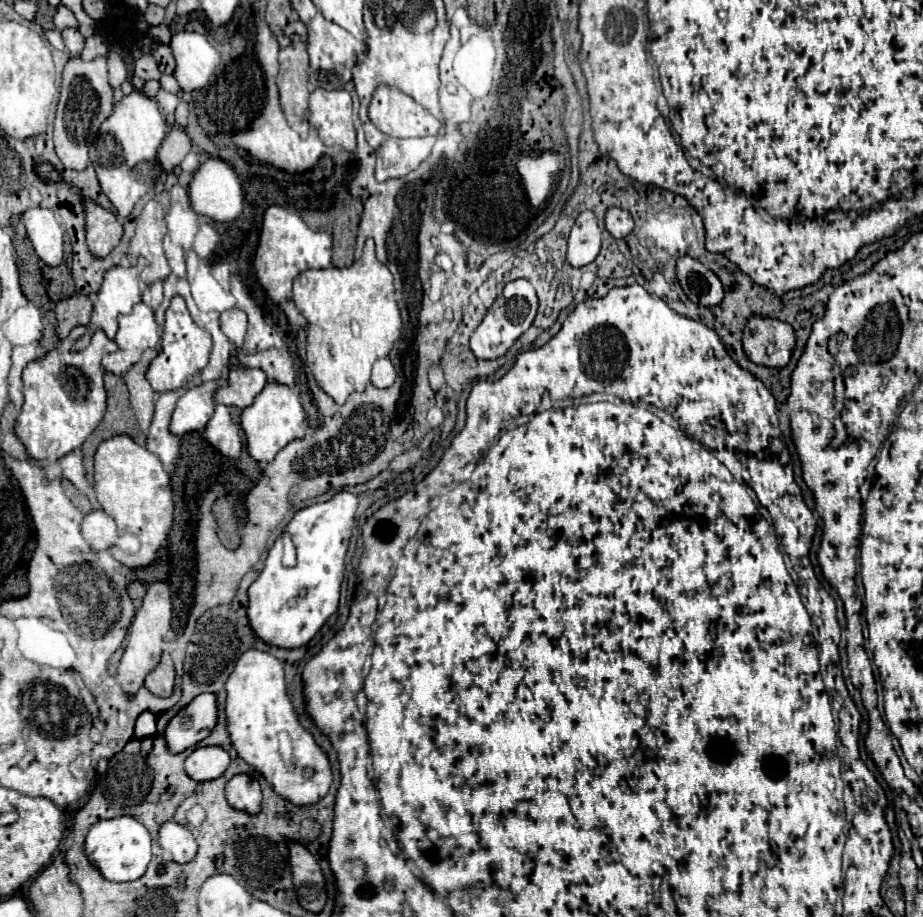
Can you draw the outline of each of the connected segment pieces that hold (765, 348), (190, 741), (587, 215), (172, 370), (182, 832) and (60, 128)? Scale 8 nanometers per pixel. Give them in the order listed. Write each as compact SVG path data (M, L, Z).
M753 316L743 330L743 348L751 362L769 368L785 368L795 348L793 326L781 320Z
M199 694L191 704L179 710L167 724L163 736L169 752L179 754L205 740L217 722L215 694Z
M585 210L579 214L575 226L571 228L567 262L573 268L583 268L597 258L599 250L601 250L601 230L597 226L595 214Z
M181 296L171 298L171 306L165 310L165 328L161 334L161 352L151 362L147 370L147 380L155 392L169 392L177 390L183 384L187 384L205 364L209 362L211 352L211 336L203 328L199 328L185 306L185 300Z
M173 820L161 824L161 828L159 828L159 846L165 852L169 852L171 860L175 860L179 864L189 862L197 852L197 844L195 844L193 834L185 826L181 826Z
M79 56L71 58L63 70L63 86L53 130L55 152L67 168L83 170L89 164L89 146L95 140L101 122L111 114L113 104L113 90L107 80L107 60L103 56L93 58L89 62L81 60Z

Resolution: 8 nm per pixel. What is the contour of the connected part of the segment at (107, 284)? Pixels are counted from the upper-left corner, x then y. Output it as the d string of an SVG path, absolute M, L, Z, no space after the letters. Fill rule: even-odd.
M113 266L105 272L103 286L97 294L91 316L91 330L101 328L109 338L115 338L117 316L141 302L141 288L137 278L139 270L135 266Z

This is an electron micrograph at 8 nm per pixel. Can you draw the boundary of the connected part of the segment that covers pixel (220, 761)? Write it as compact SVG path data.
M219 746L197 748L185 760L185 772L195 782L207 782L219 778L229 766L229 754Z

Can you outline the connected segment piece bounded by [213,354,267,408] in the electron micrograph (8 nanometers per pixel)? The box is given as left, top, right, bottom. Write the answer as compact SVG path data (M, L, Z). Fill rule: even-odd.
M233 354L227 366L227 386L217 388L213 400L225 406L247 408L249 404L253 404L255 396L265 388L265 384L267 384L265 372L241 368L241 364L237 364L237 356Z

